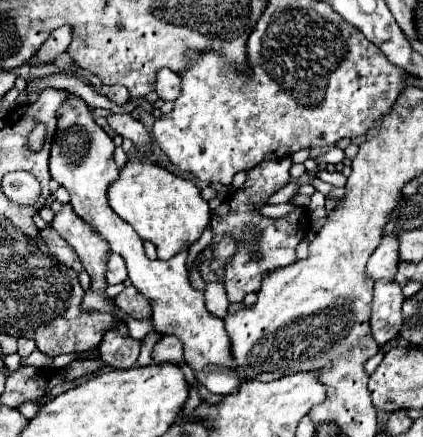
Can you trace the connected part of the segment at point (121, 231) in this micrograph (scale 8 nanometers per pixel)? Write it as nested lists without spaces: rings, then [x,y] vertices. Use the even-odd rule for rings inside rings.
[[[69,98],[59,108],[59,122],[57,132],[51,146],[51,160],[49,172],[51,178],[57,180],[71,196],[73,210],[91,224],[109,244],[109,252],[123,256],[129,272],[131,284],[145,294],[149,302],[153,302],[153,326],[159,334],[173,334],[183,342],[185,348],[185,362],[193,370],[201,370],[209,364],[217,366],[233,366],[231,352],[229,352],[229,336],[223,328],[223,320],[209,314],[203,304],[203,294],[193,290],[187,278],[187,252],[185,246],[177,256],[165,260],[149,260],[143,250],[143,240],[137,232],[121,220],[107,204],[107,184],[111,184],[119,168],[113,162],[113,140],[105,134],[101,126],[95,124],[89,106],[81,98]]]

